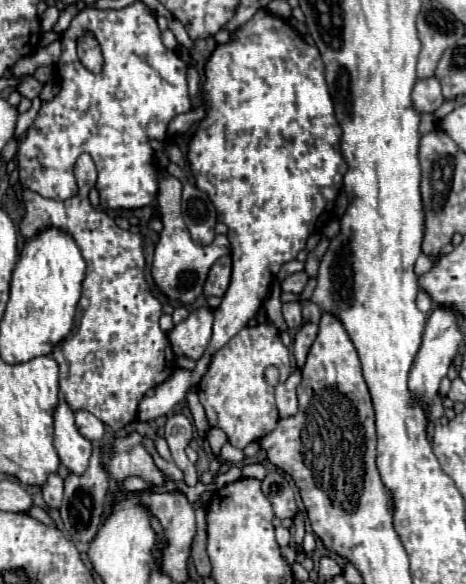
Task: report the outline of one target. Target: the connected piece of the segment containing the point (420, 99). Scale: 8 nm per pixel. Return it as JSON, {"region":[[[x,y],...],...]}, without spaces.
{"region":[[[435,77],[417,81],[413,89],[413,109],[417,113],[435,113],[443,105],[443,95],[441,95],[441,85]]]}

